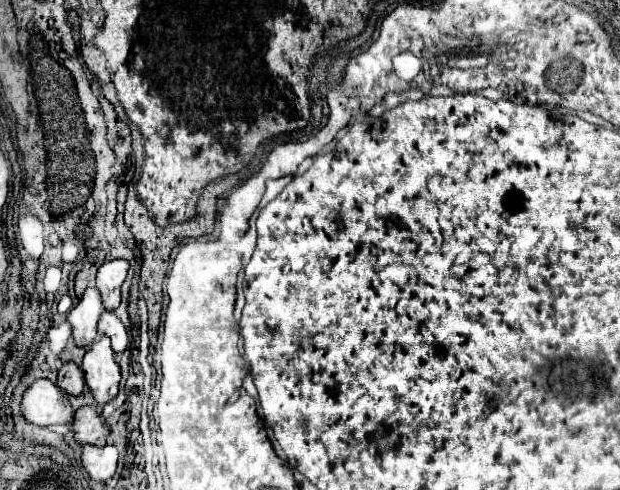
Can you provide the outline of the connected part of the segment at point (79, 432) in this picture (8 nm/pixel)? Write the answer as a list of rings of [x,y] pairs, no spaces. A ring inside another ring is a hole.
[[[83,406],[77,410],[73,432],[79,444],[93,444],[93,446],[105,446],[109,436],[109,428],[97,406]]]

